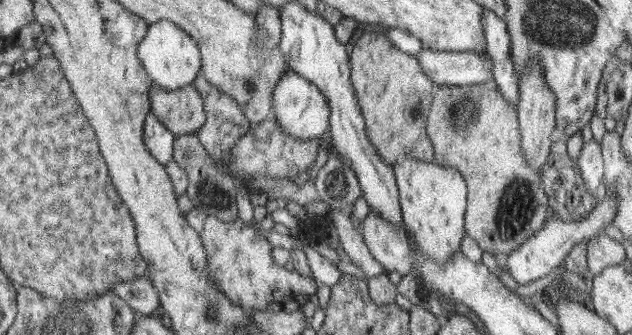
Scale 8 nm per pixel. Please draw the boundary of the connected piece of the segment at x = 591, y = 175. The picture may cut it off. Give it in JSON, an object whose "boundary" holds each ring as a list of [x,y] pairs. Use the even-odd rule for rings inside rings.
{"boundary":[[[592,139],[583,144],[582,150],[576,160],[582,172],[582,180],[586,190],[592,194],[600,186],[604,178],[603,154],[600,142]]]}

